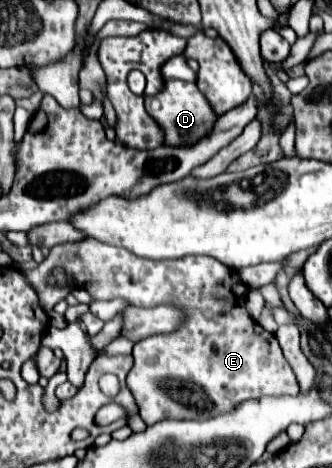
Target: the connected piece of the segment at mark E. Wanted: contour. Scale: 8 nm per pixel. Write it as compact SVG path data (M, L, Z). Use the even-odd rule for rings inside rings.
M84 238L78 242L58 244L56 248L50 250L50 256L40 266L36 266L34 270L20 268L20 272L24 274L28 284L36 290L40 298L40 306L46 312L52 312L54 306L76 288L88 290L88 294L94 300L122 298L128 304L142 306L142 308L168 304L184 310L184 322L180 324L178 330L144 338L136 342L132 350L134 366L128 372L126 382L138 404L138 414L148 426L156 424L158 420L208 420L234 410L244 400L262 398L262 396L296 396L298 392L296 376L290 364L286 362L276 336L264 330L246 312L248 286L242 282L236 270L224 266L216 258L184 256L178 260L146 260L146 258L134 256L124 248L96 242L92 238ZM56 268L68 274L66 288L58 290L56 286L48 284L48 276Z

